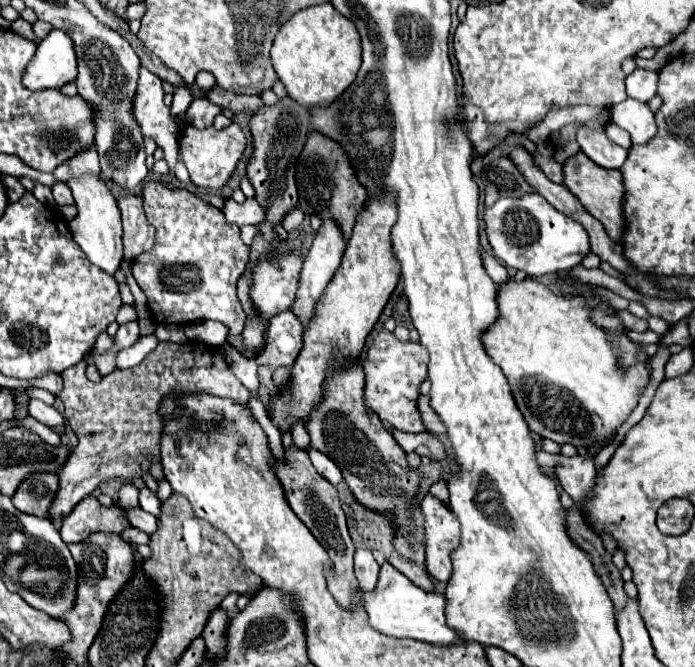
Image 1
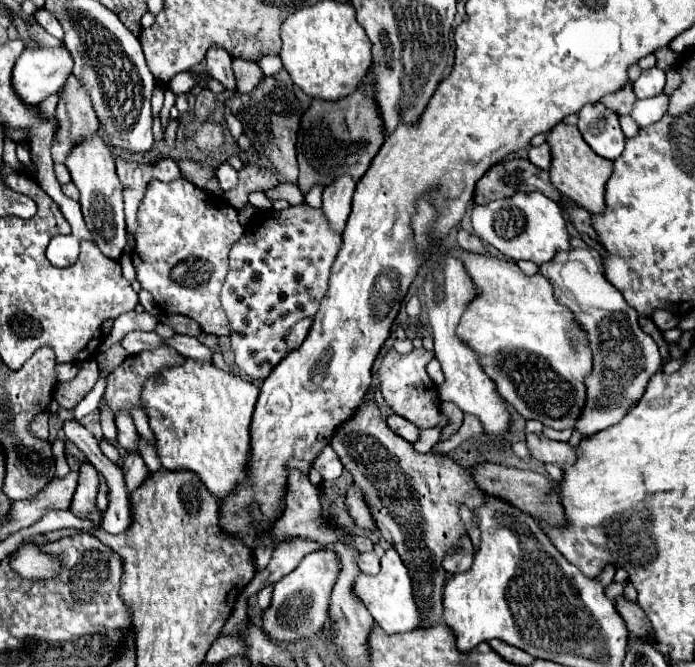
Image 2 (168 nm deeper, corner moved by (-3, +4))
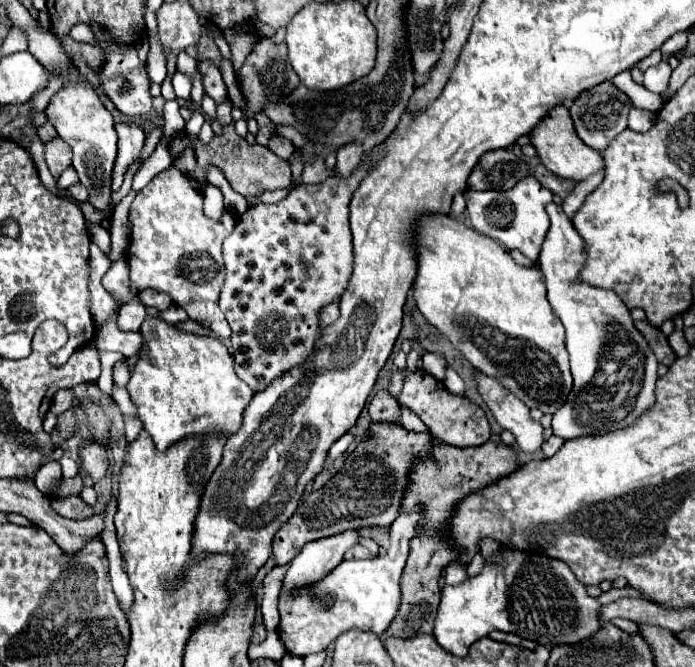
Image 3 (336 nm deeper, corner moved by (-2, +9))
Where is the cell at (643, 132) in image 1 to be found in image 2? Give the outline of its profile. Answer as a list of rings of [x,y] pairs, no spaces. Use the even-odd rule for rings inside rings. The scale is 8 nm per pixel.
[[[660,94],[660,96],[654,96],[654,98],[636,100],[630,116],[640,128],[646,128],[650,124],[656,124],[664,116],[666,108],[668,108],[668,96]]]

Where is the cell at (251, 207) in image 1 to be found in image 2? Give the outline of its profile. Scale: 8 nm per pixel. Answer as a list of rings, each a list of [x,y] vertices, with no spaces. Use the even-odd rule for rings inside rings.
[[[280,182],[278,188],[270,188],[270,192],[266,192],[266,198],[270,202],[274,202],[274,200],[288,200],[290,204],[302,204],[304,202],[300,188],[296,184],[290,184],[290,182]]]

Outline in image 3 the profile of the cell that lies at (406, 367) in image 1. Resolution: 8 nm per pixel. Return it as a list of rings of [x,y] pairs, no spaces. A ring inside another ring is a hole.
[[[405,371],[405,385],[399,403],[417,413],[421,421],[427,425],[427,429],[433,433],[433,437],[443,443],[457,447],[479,447],[487,443],[491,437],[491,427],[483,409],[477,403],[469,401],[467,397],[449,393],[441,381],[427,375],[425,371],[415,371],[415,373]]]

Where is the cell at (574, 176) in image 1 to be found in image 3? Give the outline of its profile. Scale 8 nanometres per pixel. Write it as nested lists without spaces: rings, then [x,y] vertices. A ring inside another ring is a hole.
[[[559,105],[553,107],[553,111],[549,111],[549,115],[545,115],[545,119],[541,119],[541,125],[537,125],[531,131],[531,145],[537,149],[537,157],[541,159],[541,163],[553,171],[555,175],[563,177],[563,179],[575,179],[575,181],[583,181],[589,175],[593,175],[595,171],[599,171],[603,167],[603,157],[599,151],[587,147],[575,133],[573,121],[569,117],[569,111]]]

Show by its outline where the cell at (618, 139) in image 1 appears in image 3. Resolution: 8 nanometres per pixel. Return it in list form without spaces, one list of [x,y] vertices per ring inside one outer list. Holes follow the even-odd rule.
[[[631,109],[631,113],[629,113],[629,127],[633,131],[647,131],[653,125],[653,119],[655,119],[655,115],[651,111]]]

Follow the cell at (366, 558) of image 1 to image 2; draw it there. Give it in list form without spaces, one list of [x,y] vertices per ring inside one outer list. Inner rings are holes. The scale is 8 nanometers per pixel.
[[[366,552],[366,554],[362,554],[362,556],[358,558],[358,566],[360,566],[360,570],[362,570],[364,574],[374,576],[374,574],[380,572],[380,558],[378,558],[374,552]]]

